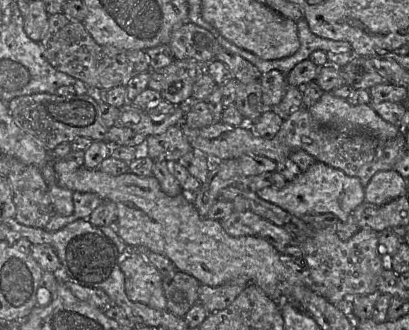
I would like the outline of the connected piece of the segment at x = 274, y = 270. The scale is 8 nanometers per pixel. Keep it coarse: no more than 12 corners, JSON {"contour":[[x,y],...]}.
{"contour":[[54,159],[60,187],[116,204],[127,245],[202,285],[292,300],[301,266],[259,236],[233,237],[154,176]]}

